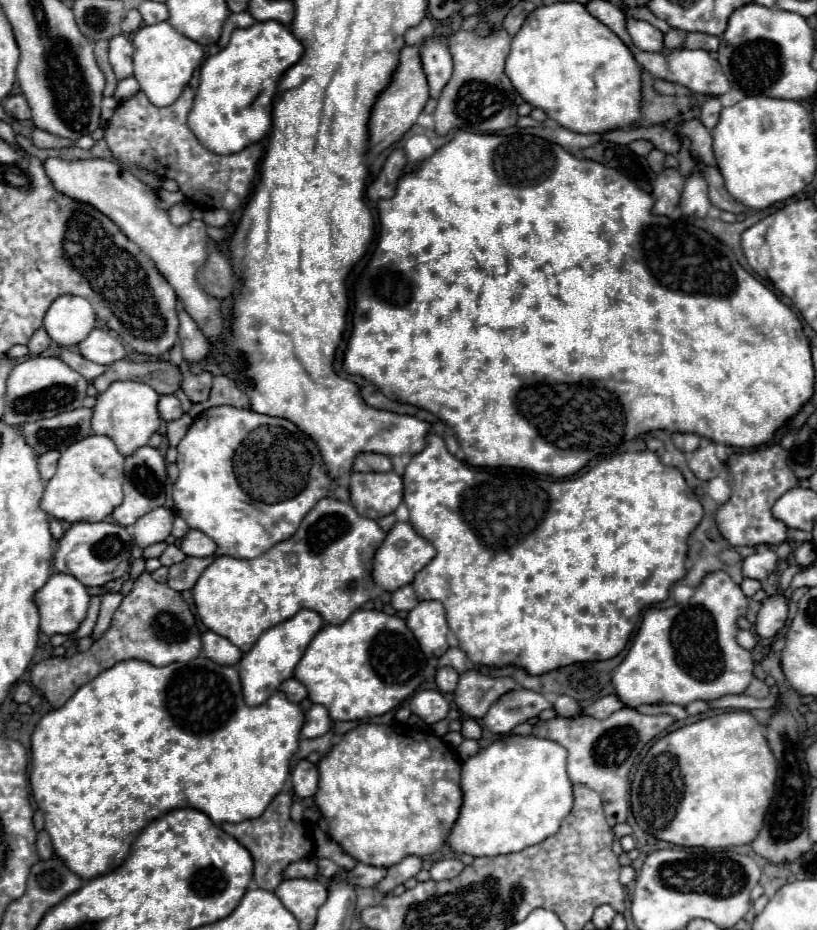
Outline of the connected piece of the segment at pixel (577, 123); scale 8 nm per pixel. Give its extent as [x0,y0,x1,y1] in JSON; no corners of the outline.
[505,3,641,133]

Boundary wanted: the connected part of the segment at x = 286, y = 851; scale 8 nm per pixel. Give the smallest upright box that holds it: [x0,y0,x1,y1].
[219,793,313,891]

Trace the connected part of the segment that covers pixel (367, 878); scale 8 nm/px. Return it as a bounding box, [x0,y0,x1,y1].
[349,863,387,887]

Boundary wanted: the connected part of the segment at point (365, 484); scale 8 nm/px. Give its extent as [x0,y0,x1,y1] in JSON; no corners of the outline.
[349,473,403,519]

